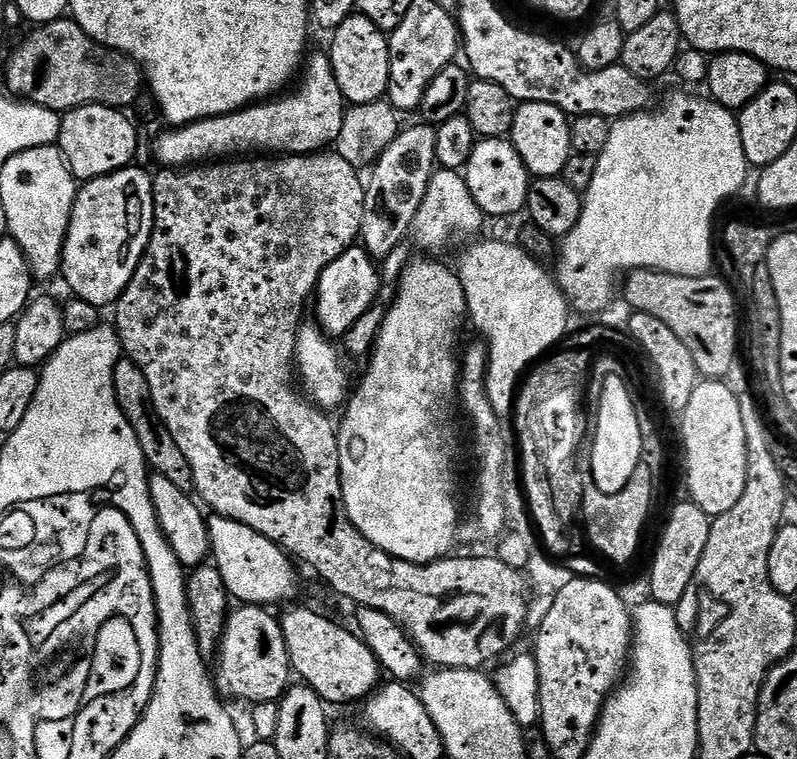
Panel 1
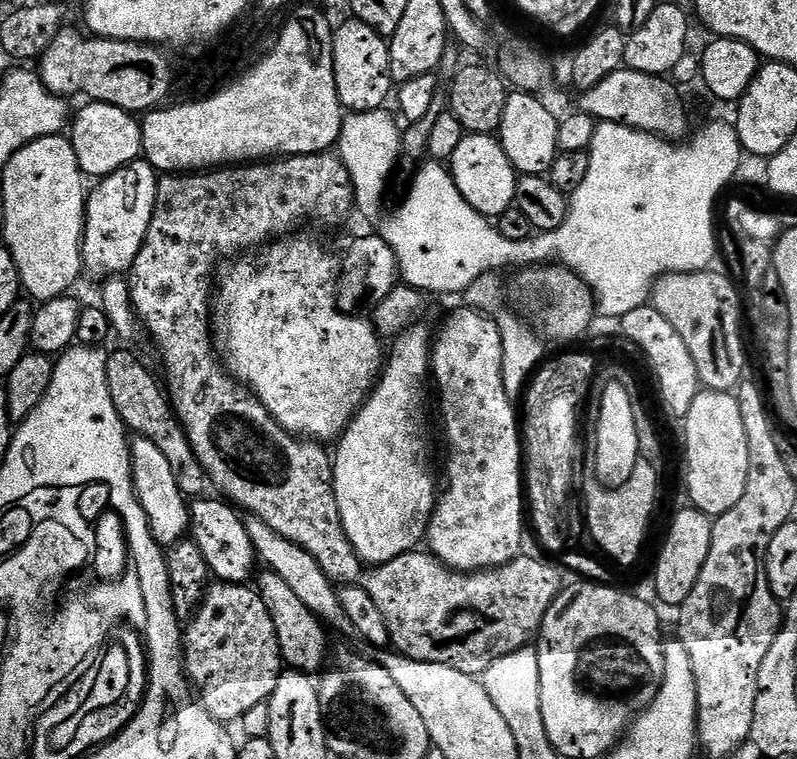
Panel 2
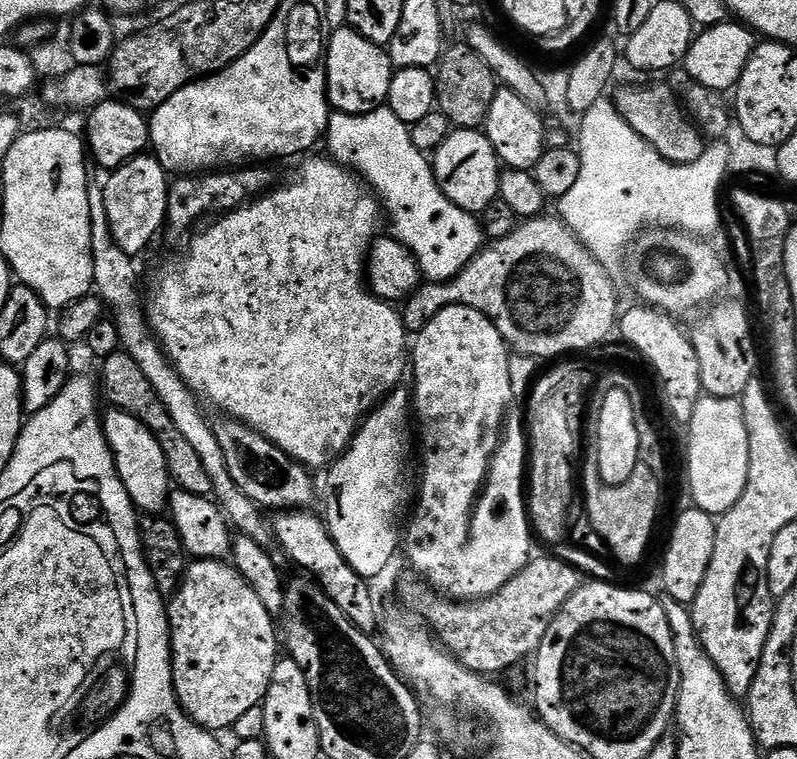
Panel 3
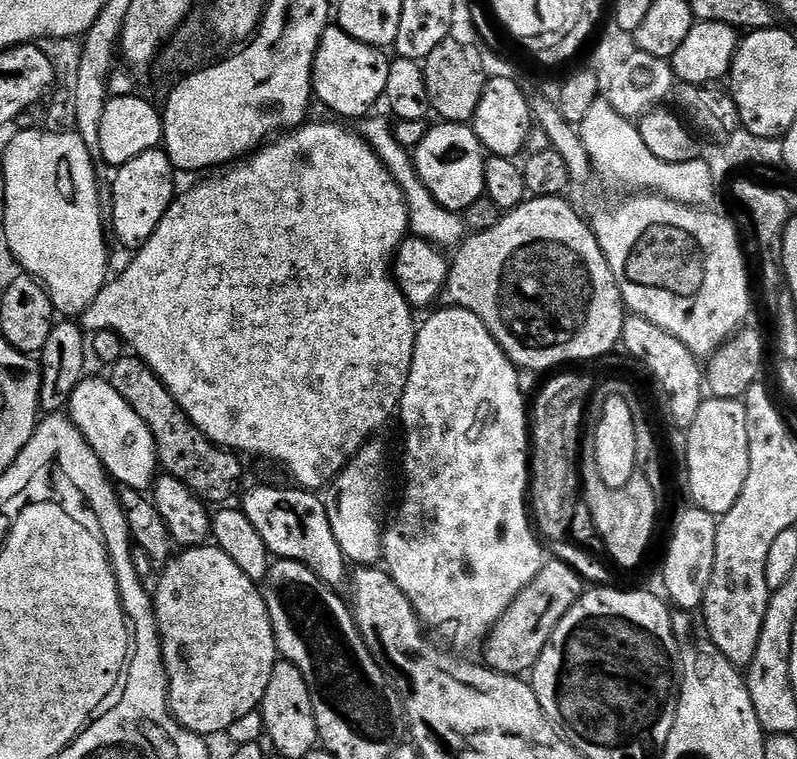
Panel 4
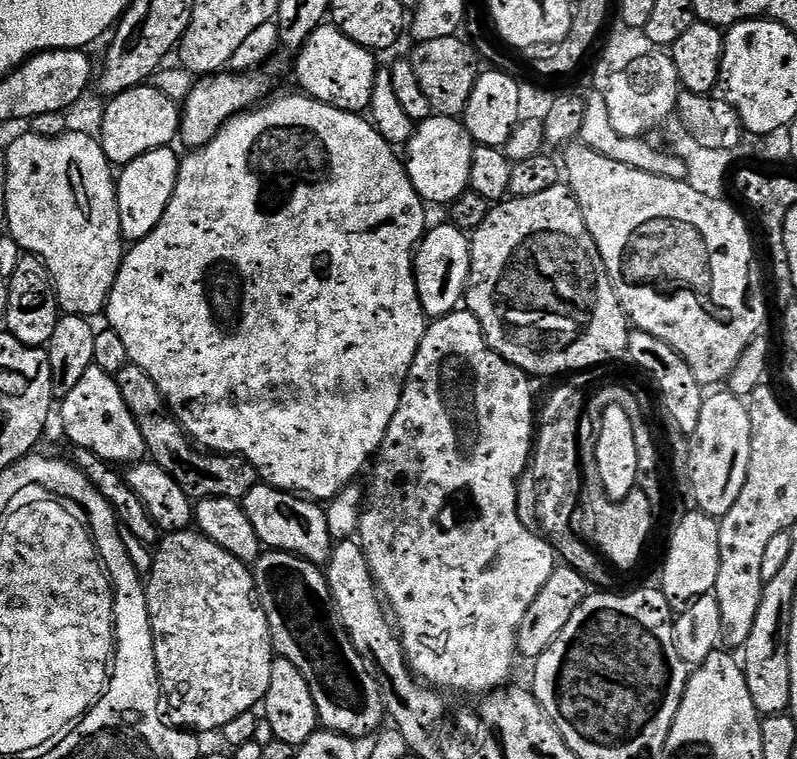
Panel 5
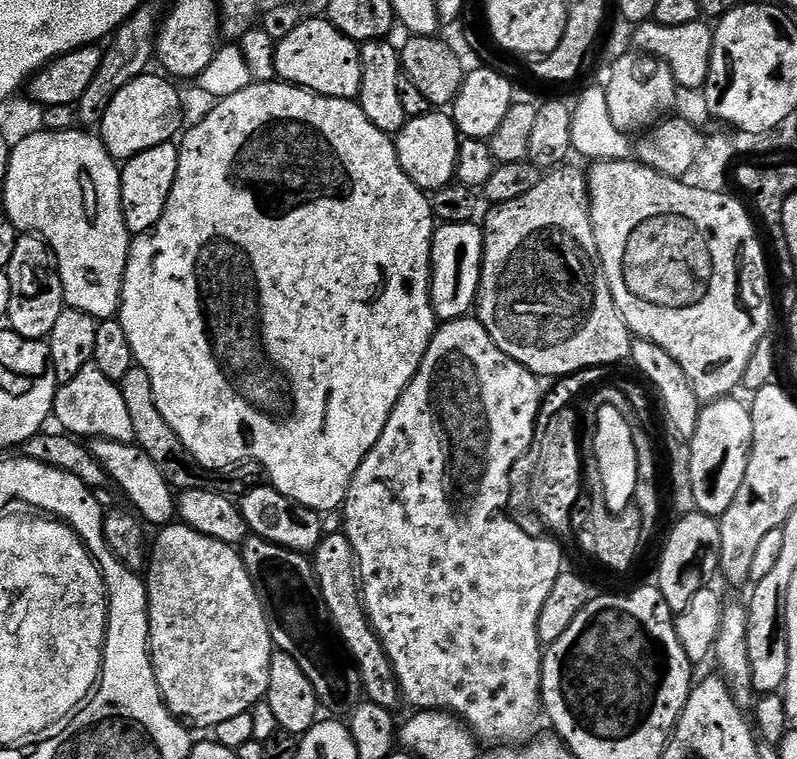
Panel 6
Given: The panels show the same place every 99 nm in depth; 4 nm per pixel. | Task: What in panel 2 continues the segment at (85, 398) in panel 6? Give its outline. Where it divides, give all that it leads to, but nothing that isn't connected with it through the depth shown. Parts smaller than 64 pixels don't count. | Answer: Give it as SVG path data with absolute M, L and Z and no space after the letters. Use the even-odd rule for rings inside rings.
M136 436L131 441L132 449L132 481L138 502L142 502L142 510L146 510L146 518L154 538L160 547L167 550L173 548L179 540L189 535L192 523L190 500L178 490L178 482L170 471L168 459L162 455L162 450L154 446L146 438Z

